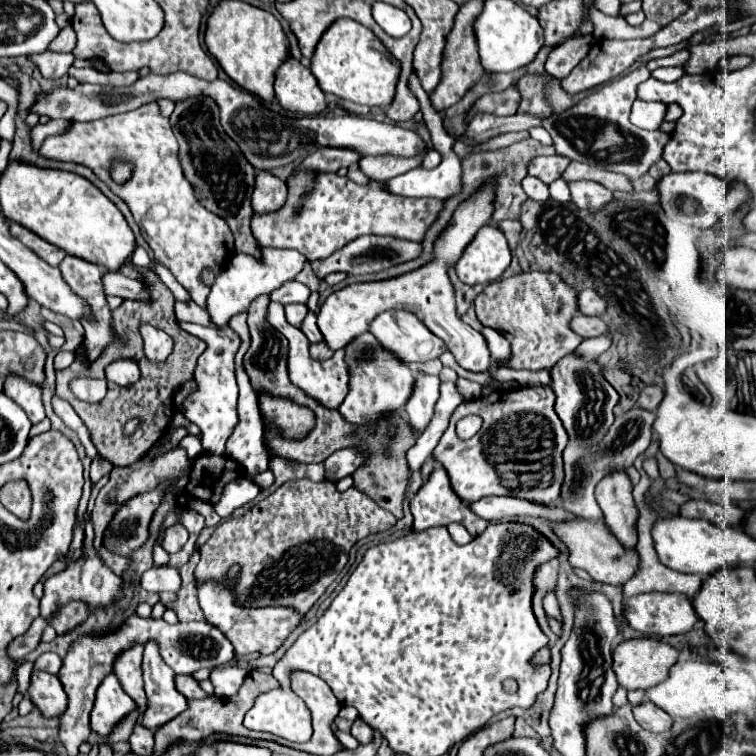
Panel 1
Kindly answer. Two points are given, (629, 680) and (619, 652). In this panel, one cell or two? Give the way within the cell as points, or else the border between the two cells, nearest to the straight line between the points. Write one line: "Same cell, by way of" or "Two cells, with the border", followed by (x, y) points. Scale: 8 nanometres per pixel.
Same cell, by way of (629, 668)

